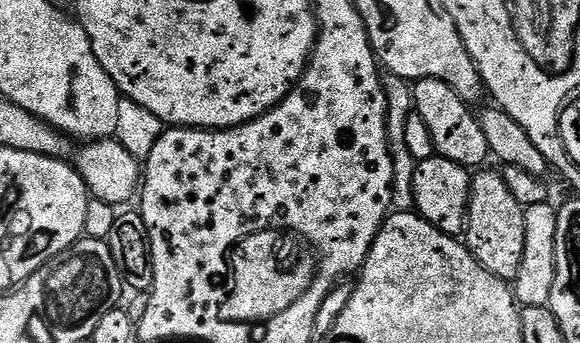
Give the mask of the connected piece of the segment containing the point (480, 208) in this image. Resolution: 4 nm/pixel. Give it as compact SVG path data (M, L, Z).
M479 170L471 178L471 197L467 203L467 226L465 229L465 243L473 258L489 270L497 278L514 282L517 270L521 270L521 254L525 254L525 214L522 206L509 194L509 186L505 186L502 175L498 171L487 172Z

